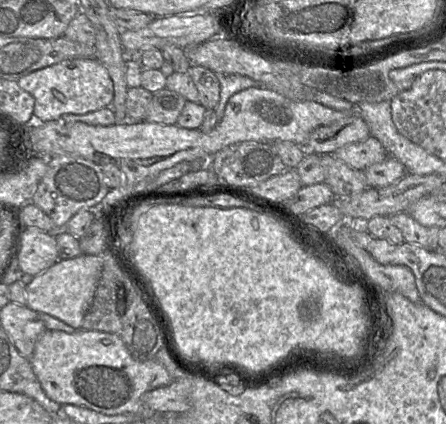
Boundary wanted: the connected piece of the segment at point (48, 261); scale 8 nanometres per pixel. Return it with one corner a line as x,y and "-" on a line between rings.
26,227
20,232
16,254
24,274
36,276
53,266
58,260
55,233
36,227

